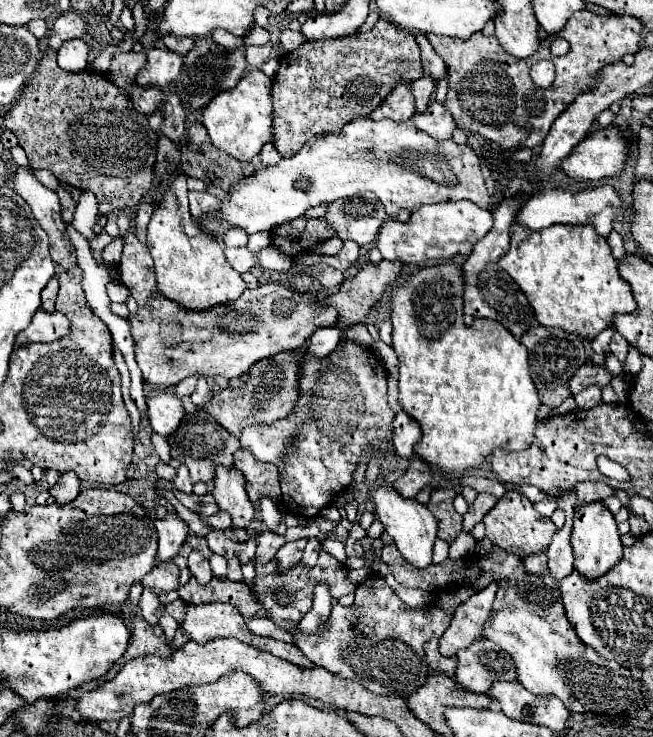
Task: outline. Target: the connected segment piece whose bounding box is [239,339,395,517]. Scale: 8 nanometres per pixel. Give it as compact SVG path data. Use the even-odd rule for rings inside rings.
M343 339L333 353L323 359L307 355L299 365L299 399L287 419L275 421L273 425L251 425L241 433L241 447L253 451L259 461L273 463L279 472L281 497L287 513L299 517L317 515L325 509L335 493L343 493L353 483L353 473L367 449L373 453L381 451L381 443L393 433L393 409L387 403L387 371L383 363L355 341Z

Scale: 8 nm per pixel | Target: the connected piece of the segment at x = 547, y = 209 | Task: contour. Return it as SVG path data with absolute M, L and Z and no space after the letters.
M609 185L605 187L597 187L597 189L589 189L589 191L581 191L581 193L569 193L563 189L549 189L549 191L541 191L529 197L529 201L521 203L519 213L515 213L515 223L521 227L527 227L531 231L539 231L557 223L563 225L593 225L597 235L607 237L613 229L613 221L617 217L617 213L621 211L621 197L617 195L617 191Z

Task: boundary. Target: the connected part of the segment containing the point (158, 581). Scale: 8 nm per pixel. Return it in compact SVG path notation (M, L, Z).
M159 563L153 567L153 573L149 573L141 581L143 589L155 589L157 595L169 593L179 587L179 569L175 563Z

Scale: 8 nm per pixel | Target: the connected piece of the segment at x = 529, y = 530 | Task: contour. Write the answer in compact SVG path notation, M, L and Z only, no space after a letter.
M507 491L497 501L497 505L485 515L483 523L485 523L487 539L491 541L491 545L497 545L503 551L513 553L517 557L527 557L527 555L545 551L549 547L553 533L557 531L557 527L553 525L553 521L549 517L541 515L541 521L539 521L539 513L533 509L531 501L525 499L523 495L519 495L517 491Z

